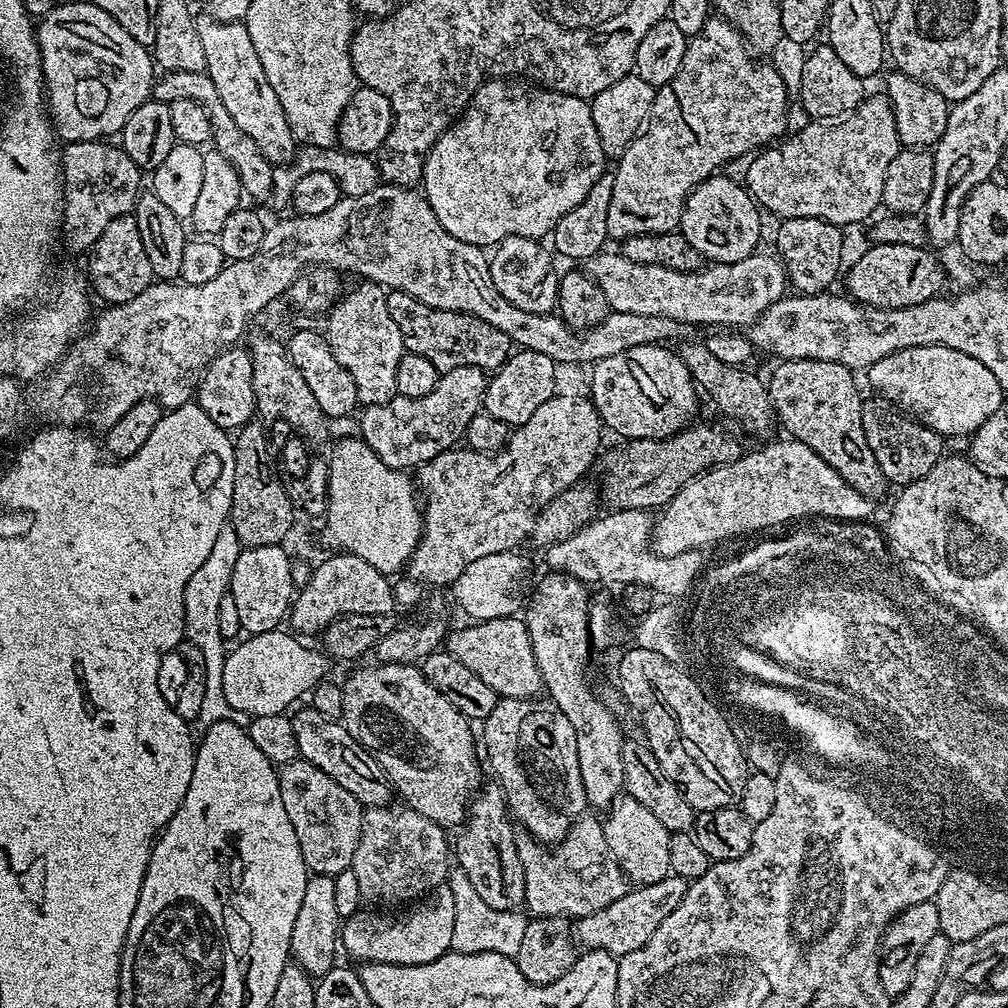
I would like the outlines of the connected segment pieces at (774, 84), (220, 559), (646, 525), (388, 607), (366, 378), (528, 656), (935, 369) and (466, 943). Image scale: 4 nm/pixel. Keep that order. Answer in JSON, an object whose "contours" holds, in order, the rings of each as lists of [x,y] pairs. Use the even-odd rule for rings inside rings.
{"contours":[[[[708,19],[700,35],[689,39],[688,49],[674,78],[656,89],[656,97],[648,111],[646,130],[641,131],[618,158],[617,164],[620,165],[614,169],[614,194],[610,198],[610,214],[606,217],[609,237],[623,242],[631,236],[677,231],[684,202],[696,185],[717,175],[729,160],[747,157],[785,135],[788,103],[790,97],[786,86],[771,63],[753,59],[744,37],[728,20]]],[[[226,522],[222,526],[222,530],[218,530],[218,538],[214,541],[214,547],[210,549],[206,562],[202,562],[202,566],[198,566],[198,570],[194,570],[194,574],[190,574],[190,582],[186,582],[184,587],[184,635],[187,643],[190,642],[196,647],[195,655],[204,664],[206,674],[206,695],[202,701],[202,710],[198,710],[195,719],[195,723],[200,726],[229,720],[238,727],[247,729],[250,719],[248,714],[230,706],[223,697],[222,672],[226,655],[226,641],[218,626],[218,609],[221,599],[231,589],[234,566],[238,562],[238,554],[241,551],[238,535],[235,534],[232,525]]],[[[612,510],[609,516],[601,515],[575,532],[572,537],[554,543],[545,549],[546,568],[549,571],[565,572],[578,581],[592,580],[603,574],[616,586],[622,586],[622,562],[644,562],[645,550],[653,539],[653,517],[638,510]]],[[[348,552],[328,554],[320,565],[311,569],[311,575],[295,593],[292,607],[286,617],[293,633],[301,637],[323,633],[340,616],[362,614],[362,610],[382,610],[389,614],[397,607],[392,593],[393,581],[364,562],[362,558],[352,556]]],[[[360,282],[353,292],[345,291],[327,313],[326,339],[334,358],[356,389],[361,405],[381,404],[396,395],[394,378],[398,375],[398,362],[405,354],[402,330],[390,318],[388,298],[379,284]]],[[[519,615],[472,622],[468,625],[470,625],[469,628],[460,628],[457,632],[449,631],[447,633],[446,651],[450,655],[458,658],[458,662],[462,662],[462,666],[474,670],[474,674],[478,674],[478,678],[482,678],[482,682],[486,682],[486,686],[490,686],[490,690],[494,690],[497,697],[530,700],[541,695],[542,681],[538,662],[534,658],[534,650],[530,646],[528,628]]],[[[937,344],[898,350],[882,358],[882,362],[874,362],[867,368],[866,376],[880,395],[877,397],[945,438],[967,437],[978,431],[1006,400],[1005,389],[1000,387],[998,378],[994,378],[978,358]]],[[[453,867],[446,881],[448,889],[454,897],[454,925],[451,949],[460,953],[500,952],[513,955],[523,941],[523,935],[529,917],[519,909],[514,911],[496,911],[479,897],[478,892],[470,883],[466,872]]]]}

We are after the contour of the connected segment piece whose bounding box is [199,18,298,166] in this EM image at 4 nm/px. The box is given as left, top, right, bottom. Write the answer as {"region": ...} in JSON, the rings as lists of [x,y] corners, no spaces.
{"region":[[[213,18],[208,22],[199,25],[204,66],[227,113],[234,118],[242,134],[254,140],[264,159],[272,166],[290,163],[296,156],[298,142],[290,130],[290,122],[286,122],[282,102],[278,102],[278,94],[274,94],[274,86],[270,86],[262,70],[262,62],[258,58],[258,50],[254,50],[254,42],[250,42],[250,34],[240,22],[220,23]]]}

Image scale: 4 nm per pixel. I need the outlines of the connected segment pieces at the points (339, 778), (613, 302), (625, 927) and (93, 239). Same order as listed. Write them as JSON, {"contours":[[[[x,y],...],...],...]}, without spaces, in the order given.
{"contours":[[[[304,706],[297,716],[291,717],[291,721],[299,759],[308,760],[328,774],[363,806],[383,808],[391,801],[388,799],[394,796],[394,789],[382,766],[378,766],[376,759],[344,729],[343,723],[324,720],[322,714],[311,706]]],[[[602,250],[586,260],[584,271],[602,289],[609,311],[616,313],[668,317],[685,325],[746,328],[755,324],[788,288],[784,266],[772,254],[755,252],[732,265],[714,264],[699,272],[682,272],[669,267],[642,265],[619,252],[608,251]]],[[[670,874],[653,884],[629,887],[628,892],[618,898],[618,902],[610,902],[610,906],[575,921],[574,936],[579,947],[584,950],[606,950],[610,955],[619,958],[646,946],[650,934],[654,934],[654,930],[662,926],[662,918],[666,918],[670,910],[683,902],[688,886],[689,881]]],[[[77,140],[62,148],[62,244],[72,252],[87,253],[98,242],[102,230],[114,218],[129,215],[142,195],[142,169],[124,152],[123,147],[99,140]]]]}

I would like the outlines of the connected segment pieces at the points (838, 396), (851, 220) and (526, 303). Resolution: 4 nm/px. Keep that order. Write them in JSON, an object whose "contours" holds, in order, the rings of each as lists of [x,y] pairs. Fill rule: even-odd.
{"contours":[[[[785,360],[775,366],[767,388],[779,427],[784,427],[791,439],[810,446],[858,494],[869,498],[882,495],[886,481],[866,443],[866,430],[862,430],[865,401],[860,400],[853,369],[821,360]]],[[[869,95],[843,118],[835,122],[808,122],[797,136],[790,136],[779,146],[765,147],[749,159],[746,187],[765,213],[773,212],[776,218],[786,220],[822,218],[831,224],[847,226],[866,219],[876,207],[881,207],[882,182],[886,182],[886,169],[902,147],[894,122],[892,103],[887,95]]],[[[507,236],[495,245],[496,253],[491,253],[488,266],[498,294],[518,310],[530,310],[530,314],[546,314],[556,308],[558,271],[552,265],[553,253],[540,244],[539,239],[530,236]]]]}

